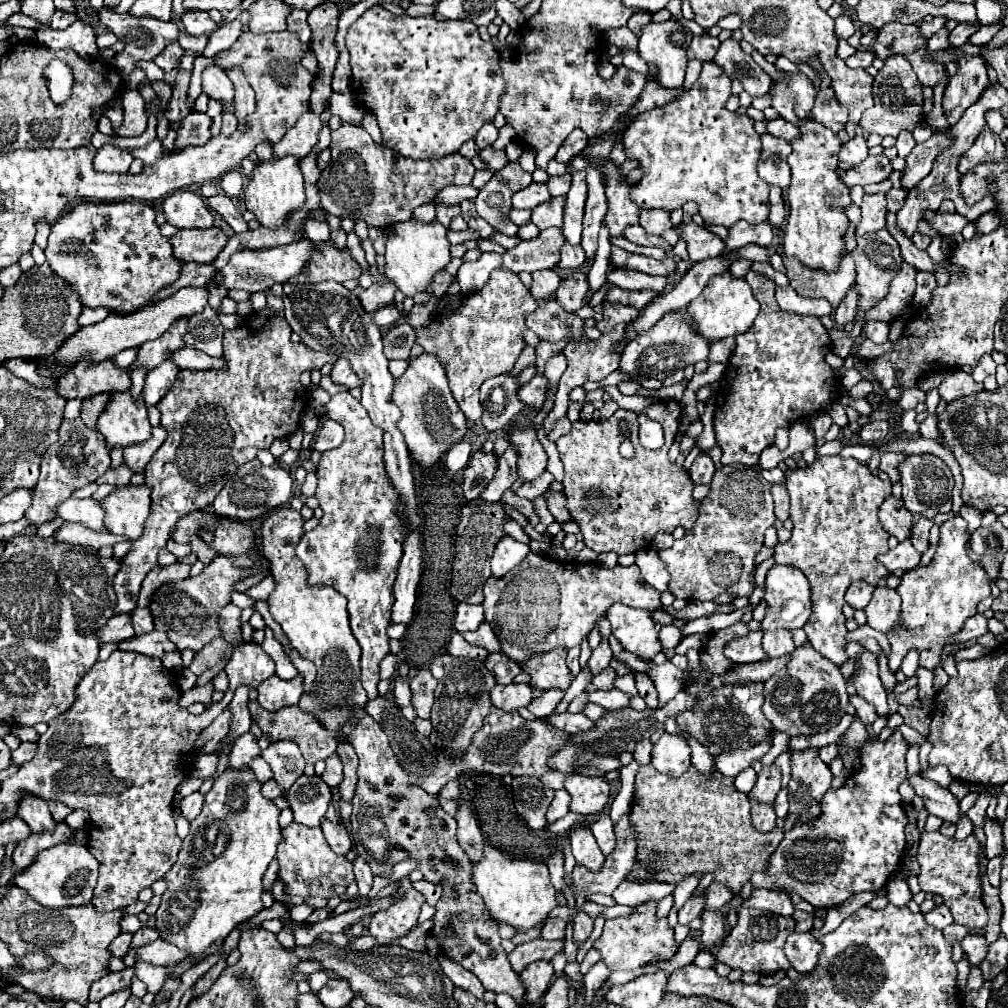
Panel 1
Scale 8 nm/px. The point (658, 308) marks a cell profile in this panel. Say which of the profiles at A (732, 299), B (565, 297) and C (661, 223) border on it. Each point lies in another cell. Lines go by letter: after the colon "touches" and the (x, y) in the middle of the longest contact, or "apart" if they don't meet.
A: touches (703, 288)
B: apart
C: apart

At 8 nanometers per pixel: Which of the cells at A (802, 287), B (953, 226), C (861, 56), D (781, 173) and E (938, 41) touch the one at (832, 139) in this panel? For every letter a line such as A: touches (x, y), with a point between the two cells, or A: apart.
A: touches (814, 269)
B: apart
C: apart
D: touches (789, 165)
E: apart

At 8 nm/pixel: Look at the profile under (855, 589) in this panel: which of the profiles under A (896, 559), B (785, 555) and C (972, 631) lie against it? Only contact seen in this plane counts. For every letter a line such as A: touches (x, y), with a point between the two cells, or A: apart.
A: apart
B: touches (857, 580)
C: apart

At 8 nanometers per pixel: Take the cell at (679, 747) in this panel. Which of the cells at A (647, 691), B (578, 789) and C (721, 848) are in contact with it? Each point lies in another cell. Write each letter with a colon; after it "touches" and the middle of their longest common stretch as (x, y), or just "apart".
A: apart
B: apart
C: touches (668, 774)

